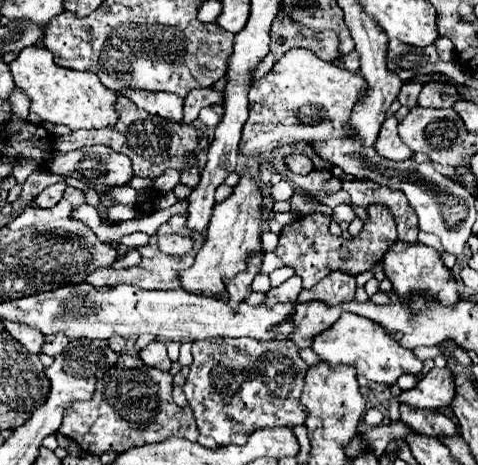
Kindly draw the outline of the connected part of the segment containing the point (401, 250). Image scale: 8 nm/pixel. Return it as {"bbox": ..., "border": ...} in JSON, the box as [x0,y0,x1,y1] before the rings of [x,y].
{"bbox":[383,240,459,306],"border":[[[397,240],[395,246],[391,246],[391,250],[387,250],[387,254],[383,256],[383,264],[385,264],[383,270],[387,278],[393,282],[393,290],[399,294],[401,300],[407,300],[415,292],[421,292],[421,294],[429,292],[445,306],[453,306],[455,302],[459,302],[455,280],[449,268],[441,262],[441,256],[435,248],[429,248],[421,242],[415,242],[415,246],[407,246],[407,242]]]}

